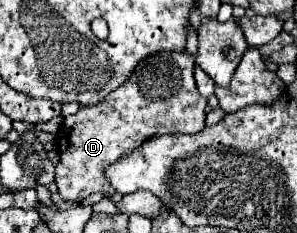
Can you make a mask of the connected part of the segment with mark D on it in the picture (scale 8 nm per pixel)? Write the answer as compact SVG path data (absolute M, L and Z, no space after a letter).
M162 52L146 58L138 70L134 70L134 76L124 82L118 90L106 96L104 102L96 106L80 106L78 114L66 116L60 130L58 130L58 150L60 150L60 164L56 166L56 184L58 184L58 194L68 200L70 204L82 202L86 196L94 192L104 192L104 194L114 194L110 190L110 182L104 178L104 168L130 150L134 146L140 146L142 142L150 140L152 136L162 136L162 134L194 134L204 128L204 112L206 98L198 92L196 82L194 82L194 58L188 56L186 52Z

